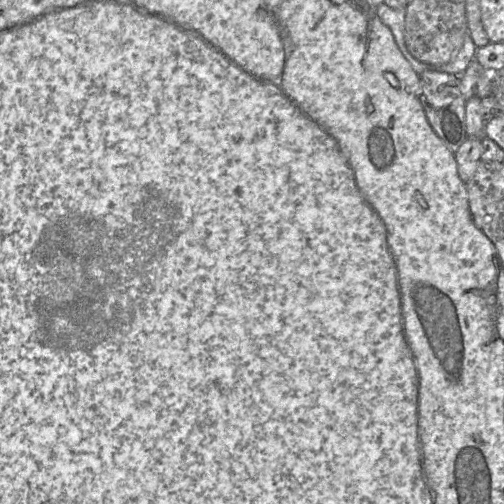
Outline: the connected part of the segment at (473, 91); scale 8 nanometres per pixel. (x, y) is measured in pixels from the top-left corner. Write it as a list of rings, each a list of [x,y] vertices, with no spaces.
[[[475,59],[461,76],[460,89],[464,98],[478,96],[481,99],[492,95],[493,84],[496,84],[498,70],[486,69]]]

